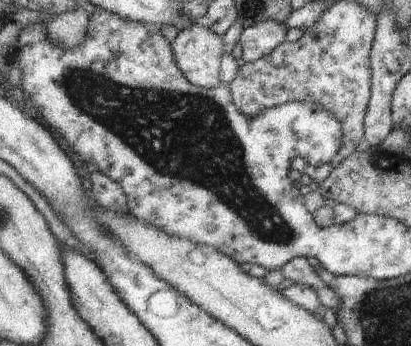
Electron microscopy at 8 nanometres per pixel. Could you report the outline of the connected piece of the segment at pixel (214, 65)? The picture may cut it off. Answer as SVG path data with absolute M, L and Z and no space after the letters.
M202 24L189 26L178 34L173 43L175 57L193 84L207 89L223 84L221 64L227 50L223 38Z

